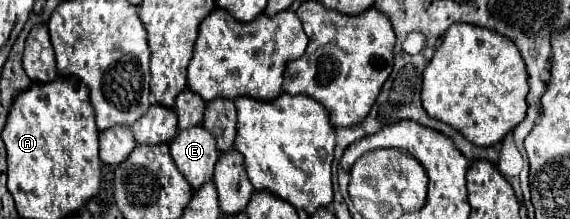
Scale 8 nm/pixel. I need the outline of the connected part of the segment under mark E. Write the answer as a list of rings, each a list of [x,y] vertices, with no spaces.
[[[203,126],[181,130],[169,146],[175,166],[195,190],[213,178],[219,152],[215,138]]]

